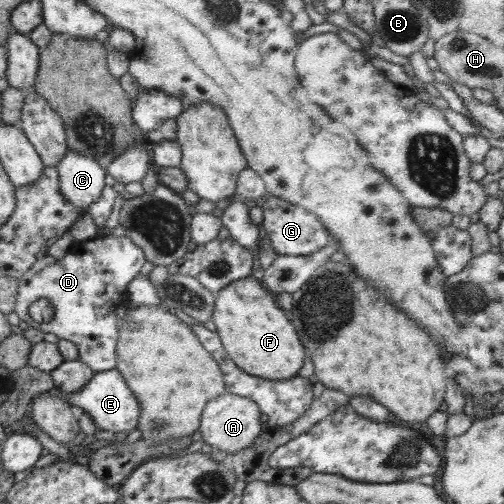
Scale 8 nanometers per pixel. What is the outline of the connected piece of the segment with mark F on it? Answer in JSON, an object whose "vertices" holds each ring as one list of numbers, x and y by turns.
{"vertices":[[258,273,236,280,216,293,213,322,225,352,240,370,264,380,286,380,298,374,304,364,306,349,302,347,289,313,275,302,275,295,264,287]]}

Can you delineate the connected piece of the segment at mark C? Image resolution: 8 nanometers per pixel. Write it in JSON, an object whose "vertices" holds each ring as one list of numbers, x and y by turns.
{"vertices":[[72,150,67,152,64,158,61,158,56,167,59,174,59,187,66,201,88,213,88,207,98,201,102,194,105,187,104,177,107,175,107,171,93,158,82,156]]}

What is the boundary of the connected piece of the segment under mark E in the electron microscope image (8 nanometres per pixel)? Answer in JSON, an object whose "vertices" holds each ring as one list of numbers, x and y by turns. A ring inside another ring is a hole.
{"vertices":[[116,368,104,372,94,373,94,376,82,387,73,393,63,393,56,387,43,394,59,396,67,400,77,412,87,412,95,422,97,428,102,430,104,436,111,436,116,432,132,432,136,430,138,417,141,413,138,399,126,384,124,377]]}

